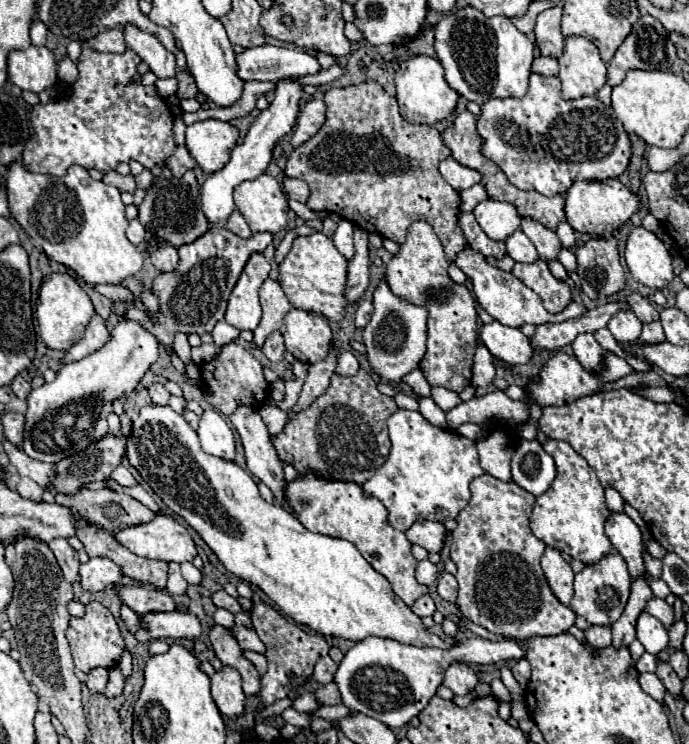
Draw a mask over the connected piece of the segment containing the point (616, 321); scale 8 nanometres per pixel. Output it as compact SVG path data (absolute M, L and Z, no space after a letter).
M626 310L612 316L612 320L608 322L608 330L618 342L636 342L642 332L642 322L632 310Z

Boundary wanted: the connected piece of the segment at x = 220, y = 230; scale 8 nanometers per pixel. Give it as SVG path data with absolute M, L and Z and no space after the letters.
M210 226L208 232L200 236L200 240L194 240L192 244L184 244L178 248L180 264L174 272L166 272L154 278L154 290L162 306L162 310L154 314L156 324L152 324L152 320L136 306L130 306L126 310L126 316L130 320L140 322L148 332L152 332L166 346L166 350L172 350L176 332L184 332L184 334L212 332L214 324L218 320L224 320L228 296L238 276L242 274L248 256L252 252L264 252L264 248L270 242L272 242L272 234L268 232L254 234L244 240L224 226Z

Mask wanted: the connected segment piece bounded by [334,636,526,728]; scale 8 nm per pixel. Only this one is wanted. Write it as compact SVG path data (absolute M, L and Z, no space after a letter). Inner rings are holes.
M470 636L466 642L460 642L448 650L438 650L408 646L386 638L364 638L346 652L342 662L338 664L334 682L342 694L342 704L352 712L376 718L388 728L400 728L408 724L410 718L418 716L428 700L436 694L436 688L442 684L444 672L452 662L498 664L520 658L526 658L526 648L516 640L494 642ZM358 694L362 696L362 700L358 700Z

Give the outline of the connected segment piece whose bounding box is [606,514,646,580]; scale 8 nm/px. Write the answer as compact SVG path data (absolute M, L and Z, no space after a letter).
M610 514L606 522L606 536L616 552L626 560L630 578L644 578L646 568L642 560L642 538L638 526L626 514Z

